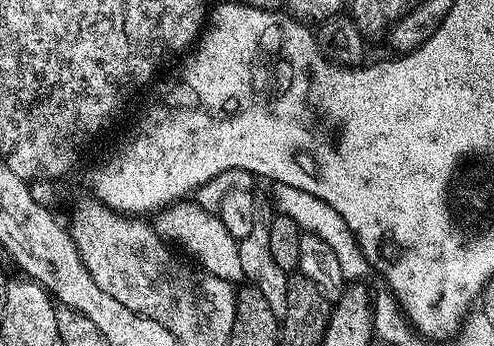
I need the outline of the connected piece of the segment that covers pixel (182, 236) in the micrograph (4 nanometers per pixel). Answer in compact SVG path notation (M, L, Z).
M197 202L173 204L153 217L152 227L157 230L163 240L174 246L179 244L183 248L181 251L187 257L194 256L190 258L195 265L216 274L216 278L224 278L231 282L242 280L238 241L232 238L232 234L228 234L228 230L224 230L224 222L220 222L217 215L206 211L201 204Z

